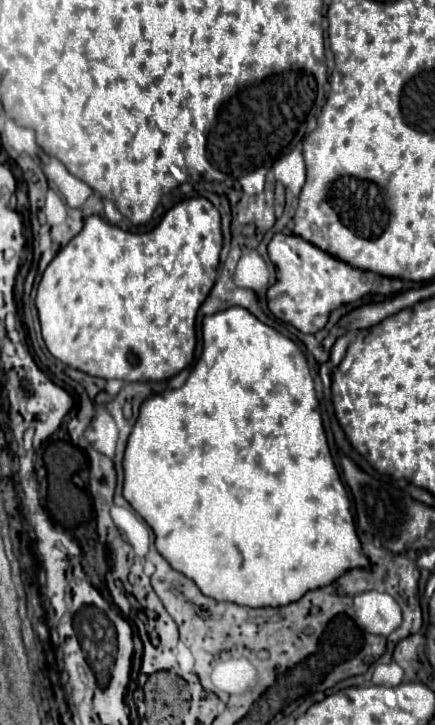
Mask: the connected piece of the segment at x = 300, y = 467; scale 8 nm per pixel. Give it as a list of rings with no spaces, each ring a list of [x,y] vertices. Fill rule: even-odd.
[[[229,307],[225,311],[205,317],[203,319],[203,355],[197,361],[197,367],[193,367],[185,385],[173,391],[167,389],[155,395],[153,399],[147,399],[141,405],[139,419],[133,425],[133,431],[129,435],[129,443],[123,459],[123,469],[125,469],[123,497],[155,531],[157,551],[167,559],[167,563],[175,571],[195,581],[195,585],[201,589],[203,595],[217,601],[245,605],[251,609],[283,607],[293,601],[299,601],[307,591],[331,585],[349,569],[371,567],[369,559],[361,549],[361,543],[355,531],[355,521],[351,515],[351,501],[335,469],[317,405],[319,403],[315,395],[313,377],[303,351],[291,339],[267,327],[243,307]]]

